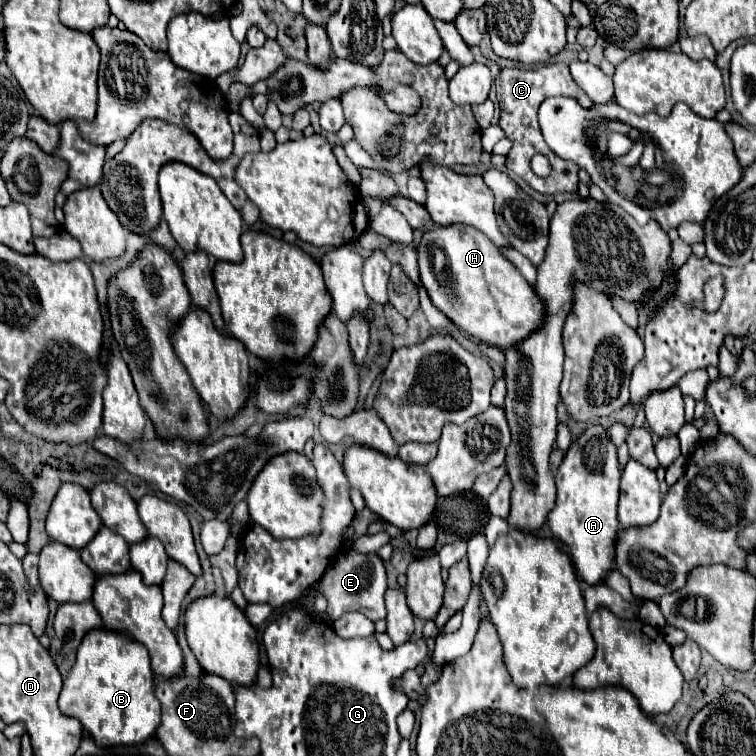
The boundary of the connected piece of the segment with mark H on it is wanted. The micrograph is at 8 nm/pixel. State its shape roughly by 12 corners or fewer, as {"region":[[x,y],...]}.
{"region":[[471,226],[415,248],[431,302],[469,336],[511,348],[543,304]]}

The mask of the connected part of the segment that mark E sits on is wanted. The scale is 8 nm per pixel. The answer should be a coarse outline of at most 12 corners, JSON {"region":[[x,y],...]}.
{"region":[[345,552],[309,596],[327,616],[387,616],[387,572],[377,554]]}

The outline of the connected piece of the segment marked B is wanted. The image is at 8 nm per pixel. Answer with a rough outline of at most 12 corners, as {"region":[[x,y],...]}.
{"region":[[87,632],[59,706],[97,746],[143,744],[161,716],[147,648]]}

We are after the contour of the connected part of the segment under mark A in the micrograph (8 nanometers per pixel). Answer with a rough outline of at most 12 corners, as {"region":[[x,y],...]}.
{"region":[[603,426],[569,446],[553,534],[599,584],[619,532],[617,446]]}

